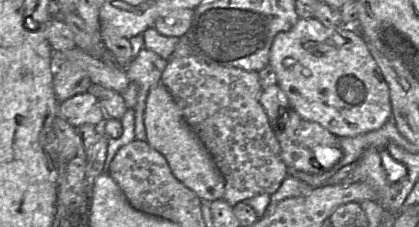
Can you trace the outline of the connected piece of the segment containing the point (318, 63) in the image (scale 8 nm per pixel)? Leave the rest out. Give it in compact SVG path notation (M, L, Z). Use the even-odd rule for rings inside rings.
M314 17L299 18L290 30L275 36L269 65L290 107L337 137L365 134L392 119L388 84L367 42L354 27L328 27Z

